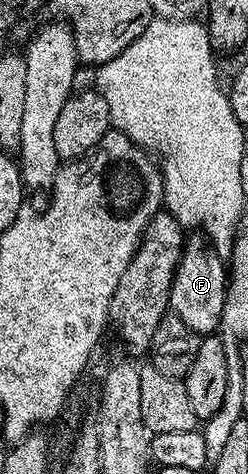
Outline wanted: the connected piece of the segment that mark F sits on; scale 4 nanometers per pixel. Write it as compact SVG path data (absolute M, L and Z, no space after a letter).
M198 236L192 237L191 240L189 237L185 241L182 260L172 282L169 311L177 314L184 321L184 326L188 326L188 330L203 337L218 332L226 297L228 268L210 241Z

